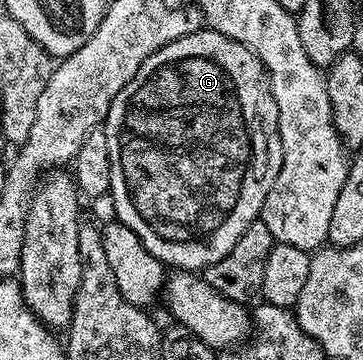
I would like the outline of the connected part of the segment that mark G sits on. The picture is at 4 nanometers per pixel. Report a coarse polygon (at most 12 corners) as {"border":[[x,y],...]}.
{"border":[[212,30],[103,125],[116,223],[227,258],[279,178],[269,72]]}

